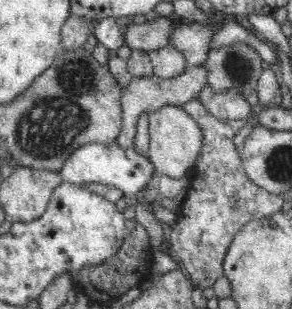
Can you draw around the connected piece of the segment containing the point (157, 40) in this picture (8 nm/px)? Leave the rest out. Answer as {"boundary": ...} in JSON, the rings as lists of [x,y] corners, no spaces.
{"boundary":[[[160,16],[148,17],[148,21],[143,24],[132,23],[123,31],[124,48],[147,53],[165,48],[170,43],[170,25],[173,25],[173,22]]]}

